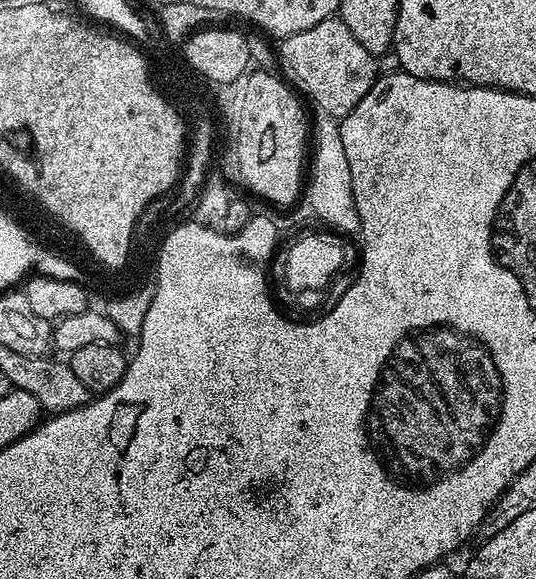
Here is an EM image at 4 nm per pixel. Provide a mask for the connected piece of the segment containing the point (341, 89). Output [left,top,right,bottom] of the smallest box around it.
[278,16,378,120]

